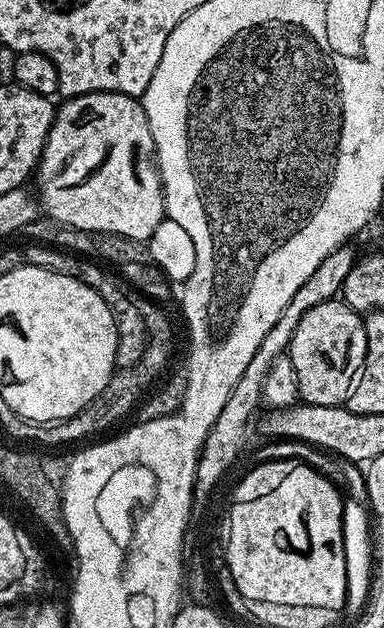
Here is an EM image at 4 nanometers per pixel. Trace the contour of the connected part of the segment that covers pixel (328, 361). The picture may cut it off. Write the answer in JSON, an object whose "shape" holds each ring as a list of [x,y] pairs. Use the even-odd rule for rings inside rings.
{"shape":[[[344,300],[315,304],[306,312],[291,336],[287,359],[294,366],[297,393],[301,402],[340,406],[348,403],[349,391],[365,365],[367,336],[362,315]]]}

